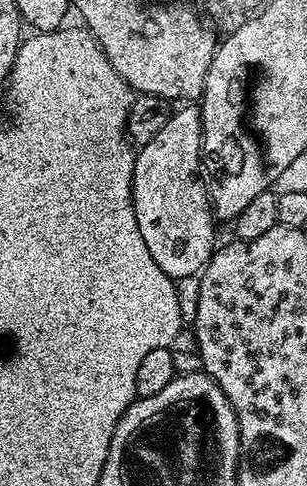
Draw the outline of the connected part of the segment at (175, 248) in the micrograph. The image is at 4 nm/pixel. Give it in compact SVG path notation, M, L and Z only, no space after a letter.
M183 104L178 107L179 111L172 113L170 117L168 117L167 123L165 124L165 128L161 128L161 132L157 132L157 136L153 136L153 140L149 140L149 144L145 144L144 146L138 147L136 156L135 156L135 167L133 168L133 180L131 181L131 199L133 200L133 208L135 209L135 215L137 216L137 228L141 228L141 240L145 240L145 248L149 248L149 256L153 256L153 264L157 264L157 268L161 270L161 272L170 276L170 278L176 280L182 280L182 278L191 278L194 279L196 275L202 271L203 267L206 266L208 260L211 259L211 255L215 253L217 249L217 241L215 242L215 225L217 225L216 219L213 217L213 211L211 209L211 199L209 197L208 187L205 185L203 187L203 182L199 179L199 158L201 159L201 139L203 136L203 115L201 113L200 107L195 104Z

